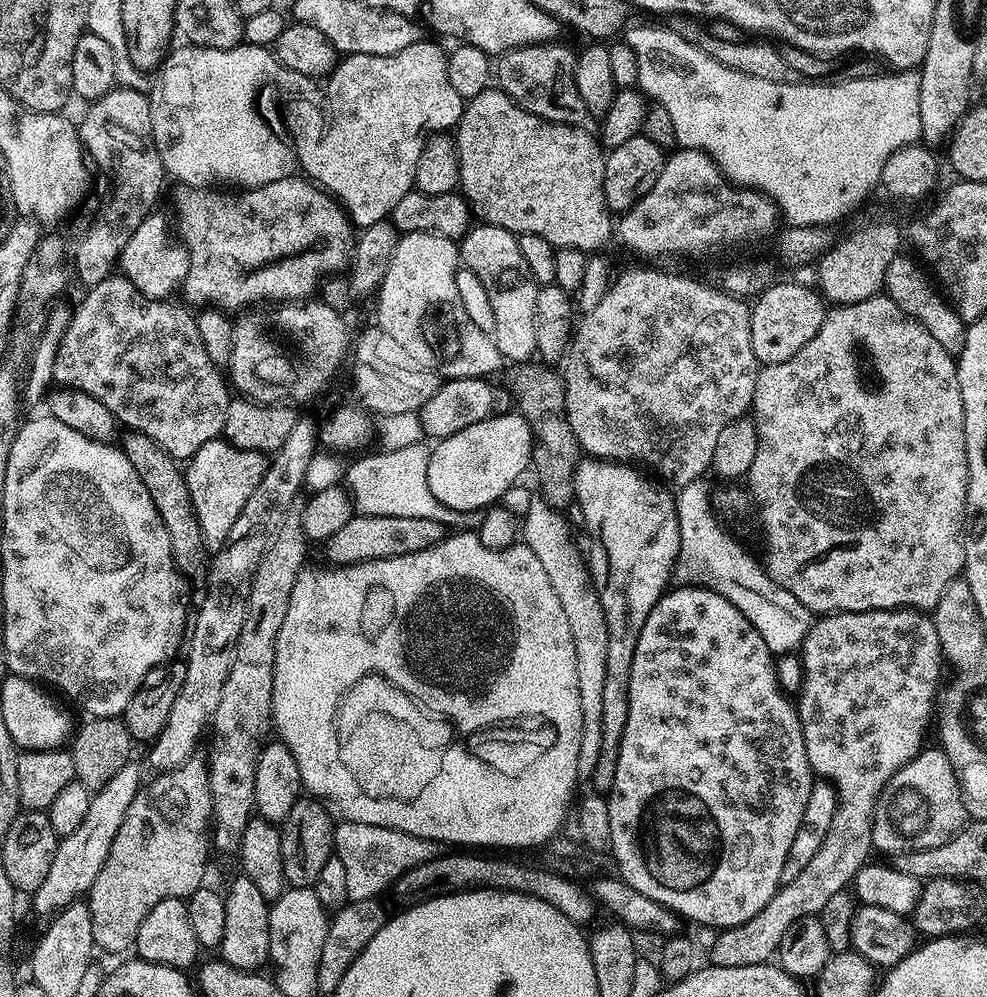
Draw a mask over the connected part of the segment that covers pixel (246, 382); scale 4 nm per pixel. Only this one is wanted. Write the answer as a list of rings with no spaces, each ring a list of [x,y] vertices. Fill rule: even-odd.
[[[322,302],[280,306],[277,312],[252,316],[234,327],[234,354],[228,363],[230,384],[241,397],[257,404],[308,400],[332,380],[344,354],[349,353],[348,324],[341,313]]]

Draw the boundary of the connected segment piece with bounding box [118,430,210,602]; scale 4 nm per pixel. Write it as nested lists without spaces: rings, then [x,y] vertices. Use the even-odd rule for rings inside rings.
[[[125,431],[119,437],[118,446],[126,458],[130,458],[138,478],[142,478],[142,486],[146,486],[146,491],[150,493],[154,507],[158,509],[158,518],[162,518],[162,526],[166,526],[166,534],[170,534],[170,550],[176,569],[184,577],[191,599],[199,602],[208,585],[210,553],[202,542],[202,530],[198,526],[194,502],[190,502],[190,490],[184,481],[181,465],[170,454],[166,454],[166,450],[162,450],[154,438],[146,438],[146,434],[141,432]]]

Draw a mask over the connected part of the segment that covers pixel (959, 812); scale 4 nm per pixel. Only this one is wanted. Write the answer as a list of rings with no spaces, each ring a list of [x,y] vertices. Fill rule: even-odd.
[[[939,746],[925,747],[913,760],[906,762],[898,774],[890,778],[890,782],[882,790],[876,800],[876,809],[872,819],[872,847],[877,853],[913,852],[914,850],[930,850],[934,846],[942,846],[954,838],[966,823],[966,809],[960,784],[956,781],[956,771],[948,755]]]

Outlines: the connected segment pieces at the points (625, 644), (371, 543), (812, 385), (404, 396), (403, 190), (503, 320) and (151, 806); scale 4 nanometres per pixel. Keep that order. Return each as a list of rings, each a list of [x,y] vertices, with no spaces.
[[[584,458],[577,463],[574,476],[574,504],[580,507],[588,540],[592,543],[586,548],[586,563],[606,618],[602,750],[598,750],[598,762],[590,781],[591,791],[596,794],[607,794],[614,786],[622,734],[626,730],[626,718],[630,718],[630,666],[634,666],[638,634],[642,634],[650,610],[664,597],[680,553],[675,495],[668,493],[663,483],[647,480],[640,472],[643,471],[639,467],[628,462]]]
[[[354,514],[338,534],[326,542],[327,560],[334,566],[360,564],[364,560],[390,559],[400,555],[412,555],[438,546],[446,537],[446,527],[442,522],[427,518],[402,518],[386,516],[366,516]]]
[[[877,294],[866,298],[862,302],[854,302],[853,304],[832,306],[825,311],[822,326],[818,326],[818,334],[814,334],[814,338],[810,338],[810,342],[806,342],[806,346],[802,346],[802,350],[798,350],[798,354],[794,354],[794,358],[786,358],[786,362],[763,365],[757,371],[750,419],[756,426],[756,453],[754,454],[754,462],[750,466],[746,477],[746,488],[750,493],[751,503],[755,507],[756,504],[760,507],[760,520],[764,523],[765,534],[768,535],[768,549],[764,552],[764,558],[762,556],[762,567],[768,573],[769,578],[778,586],[790,590],[790,594],[794,594],[794,598],[798,598],[798,602],[802,602],[802,606],[806,606],[808,611],[813,614],[869,612],[870,610],[884,610],[886,608],[935,609],[938,598],[942,598],[942,590],[946,590],[946,586],[953,583],[964,570],[964,538],[966,513],[968,511],[968,503],[966,502],[966,494],[968,493],[968,455],[966,454],[966,434],[964,433],[962,390],[958,386],[956,360],[953,353],[945,350],[938,343],[938,338],[934,338],[934,334],[930,334],[930,330],[923,328],[912,316],[907,316],[887,294]]]
[[[378,326],[366,329],[357,342],[355,339],[354,354],[355,350],[352,380],[356,383],[356,396],[361,400],[359,403],[377,417],[407,411],[419,413],[421,406],[440,389],[441,377],[427,368],[413,364],[402,346],[398,346],[398,342],[394,342],[394,338],[390,338],[390,334],[386,334]]]
[[[422,38],[414,46],[406,46],[406,50],[398,50],[398,54],[345,55],[327,77],[328,104],[326,100],[326,127],[322,142],[307,154],[299,154],[298,164],[302,172],[304,168],[303,175],[307,179],[340,201],[340,207],[348,213],[348,219],[357,229],[363,230],[366,226],[374,226],[374,222],[389,219],[398,201],[413,191],[426,133],[435,130],[444,134],[459,124],[466,101],[454,86],[450,86],[447,65],[448,52],[440,49],[434,41]]]
[[[477,223],[469,227],[466,235],[458,244],[460,250],[460,263],[465,269],[472,271],[472,276],[484,287],[484,296],[488,299],[488,308],[492,311],[492,328],[490,335],[496,342],[496,348],[501,357],[508,362],[528,362],[536,356],[536,343],[534,342],[534,302],[538,285],[530,274],[530,266],[522,259],[522,250],[517,233],[506,230],[502,226]]]
[[[193,754],[184,764],[176,768],[161,771],[157,780],[152,780],[143,785],[137,792],[134,802],[130,802],[130,810],[126,810],[126,818],[122,818],[122,826],[118,826],[118,834],[110,846],[110,854],[106,854],[106,862],[102,862],[102,870],[98,870],[98,878],[94,878],[94,886],[86,893],[86,903],[90,910],[90,926],[94,926],[94,945],[104,952],[124,952],[135,945],[138,938],[138,926],[142,926],[142,918],[162,902],[162,898],[178,898],[184,900],[194,890],[198,890],[204,883],[204,871],[208,868],[208,844],[210,848],[210,825],[212,818],[212,795],[210,794],[210,778],[208,777],[208,761],[204,756]]]

